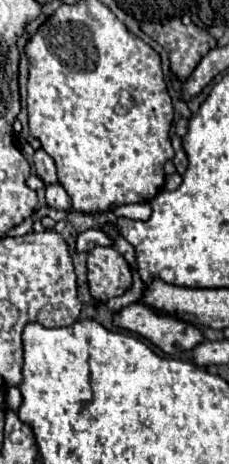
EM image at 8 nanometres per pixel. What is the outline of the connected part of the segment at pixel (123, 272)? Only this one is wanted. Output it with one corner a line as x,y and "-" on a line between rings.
95,247
87,255
89,291
99,301
121,297
131,289
131,269
113,247

